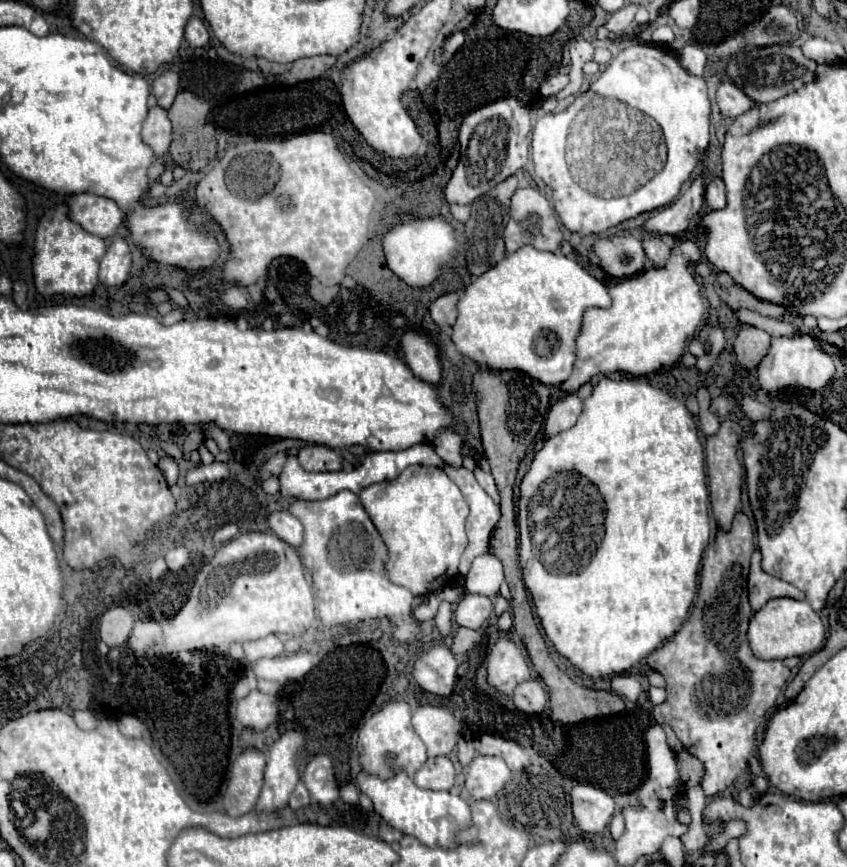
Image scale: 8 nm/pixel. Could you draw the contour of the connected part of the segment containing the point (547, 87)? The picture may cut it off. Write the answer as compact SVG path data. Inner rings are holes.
M558 73L556 75L551 75L551 77L547 77L547 79L541 83L541 96L543 98L547 98L550 96L557 95L561 90L563 90L569 83L568 75L563 75Z

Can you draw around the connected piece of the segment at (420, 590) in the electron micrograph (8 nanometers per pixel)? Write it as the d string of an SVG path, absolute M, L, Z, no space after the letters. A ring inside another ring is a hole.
M411 465L397 479L369 485L357 497L387 543L387 573L393 583L423 597L441 589L457 575L461 553L467 547L465 517L469 507L445 471Z

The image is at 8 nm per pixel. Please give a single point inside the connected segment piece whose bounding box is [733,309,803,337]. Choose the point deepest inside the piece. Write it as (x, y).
(777, 327)

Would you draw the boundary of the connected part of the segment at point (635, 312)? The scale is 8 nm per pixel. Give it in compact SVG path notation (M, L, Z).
M681 241L671 251L665 267L649 267L643 275L623 279L609 287L613 299L611 307L591 307L583 315L581 331L575 339L577 359L571 377L559 385L561 393L577 393L579 387L595 375L615 371L647 375L677 363L683 357L685 343L695 335L705 313L701 287L691 275L693 263L699 261L699 257L701 249L693 241Z

